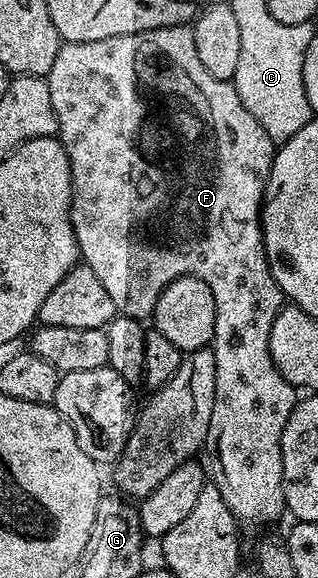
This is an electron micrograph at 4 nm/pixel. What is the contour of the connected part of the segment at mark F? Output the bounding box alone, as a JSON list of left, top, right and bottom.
[45,25,296,527]

